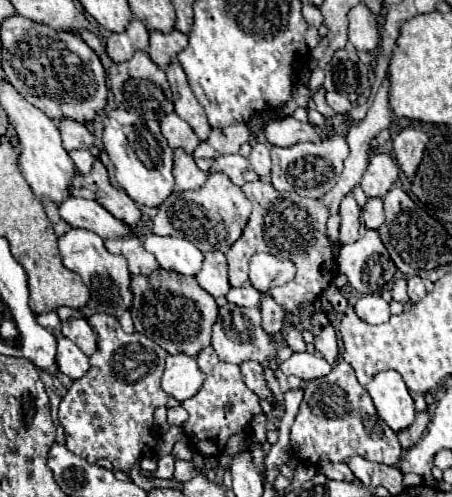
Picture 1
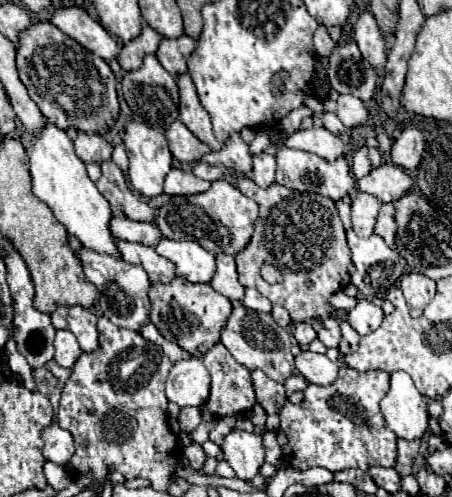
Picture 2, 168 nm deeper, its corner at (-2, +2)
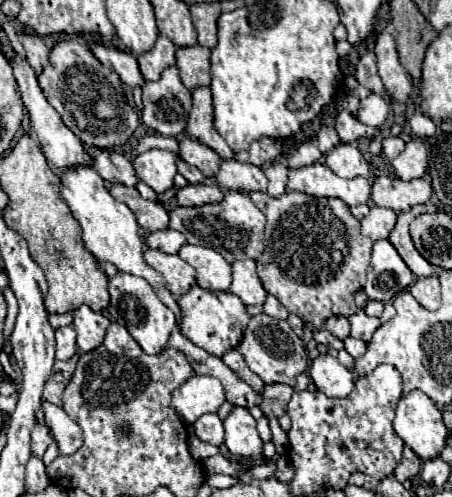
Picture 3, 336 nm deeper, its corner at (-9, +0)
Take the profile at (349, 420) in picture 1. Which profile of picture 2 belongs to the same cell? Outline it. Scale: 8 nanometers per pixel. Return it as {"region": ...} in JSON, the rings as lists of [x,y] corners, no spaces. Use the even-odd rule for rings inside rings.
{"region":[[[340,367],[336,383],[322,387],[322,385],[308,385],[304,391],[304,399],[300,405],[292,405],[288,399],[280,409],[280,431],[278,431],[278,445],[282,447],[284,461],[298,469],[306,471],[310,467],[324,467],[332,473],[344,469],[362,469],[380,465],[380,467],[394,467],[396,463],[396,435],[386,427],[386,421],[380,411],[380,399],[390,389],[390,373],[388,371],[370,371],[358,373],[350,367]]]}

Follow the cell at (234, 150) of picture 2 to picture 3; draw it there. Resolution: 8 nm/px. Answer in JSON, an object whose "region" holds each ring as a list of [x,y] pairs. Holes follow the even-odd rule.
{"region":[[[227,159],[221,161],[219,171],[215,175],[219,187],[233,189],[233,191],[267,191],[267,177],[261,171],[261,167],[249,163],[249,161],[237,161]]]}

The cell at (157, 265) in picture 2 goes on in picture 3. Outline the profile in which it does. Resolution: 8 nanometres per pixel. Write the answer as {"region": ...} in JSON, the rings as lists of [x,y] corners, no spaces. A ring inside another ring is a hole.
{"region":[[[145,249],[143,259],[149,267],[161,273],[165,287],[175,299],[179,299],[191,285],[195,285],[195,271],[179,255],[169,255],[157,249]]]}

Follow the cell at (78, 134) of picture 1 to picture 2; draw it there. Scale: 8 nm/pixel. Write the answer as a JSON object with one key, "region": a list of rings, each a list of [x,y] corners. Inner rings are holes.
{"region":[[[76,131],[74,149],[76,149],[76,155],[84,163],[102,165],[102,163],[112,159],[112,145],[104,137],[100,137],[100,135],[88,135],[88,133]]]}

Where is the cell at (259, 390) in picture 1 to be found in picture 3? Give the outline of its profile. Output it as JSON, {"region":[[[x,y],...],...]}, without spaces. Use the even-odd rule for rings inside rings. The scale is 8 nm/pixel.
{"region":[[[271,383],[271,385],[265,385],[261,397],[261,409],[267,417],[281,417],[285,411],[287,411],[287,403],[291,399],[291,393],[293,389],[289,385],[281,385],[281,383]]]}

